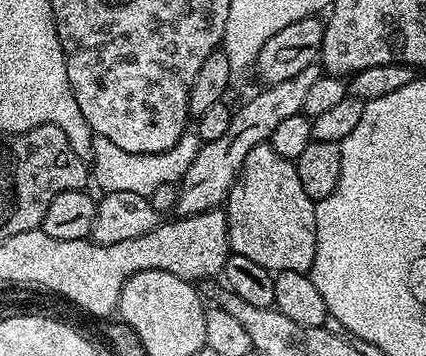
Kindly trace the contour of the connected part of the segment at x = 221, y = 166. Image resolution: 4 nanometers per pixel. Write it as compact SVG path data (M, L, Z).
M316 63L299 70L295 78L287 78L287 82L275 82L262 87L258 96L253 96L241 109L236 109L231 118L231 126L215 142L204 142L201 149L193 156L193 161L185 164L185 172L179 181L177 192L178 217L194 216L200 212L206 212L211 208L224 205L237 175L241 173L243 162L247 154L255 146L266 143L271 138L275 126L287 118L298 115L313 88L313 83L323 76L322 69Z

